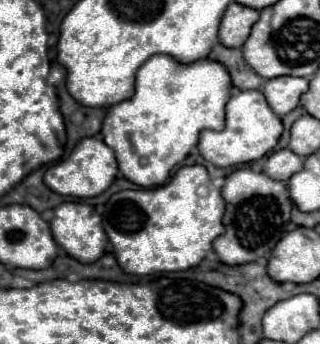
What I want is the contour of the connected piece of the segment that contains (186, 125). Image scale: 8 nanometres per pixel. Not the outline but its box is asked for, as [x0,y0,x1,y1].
[102,55,232,187]

